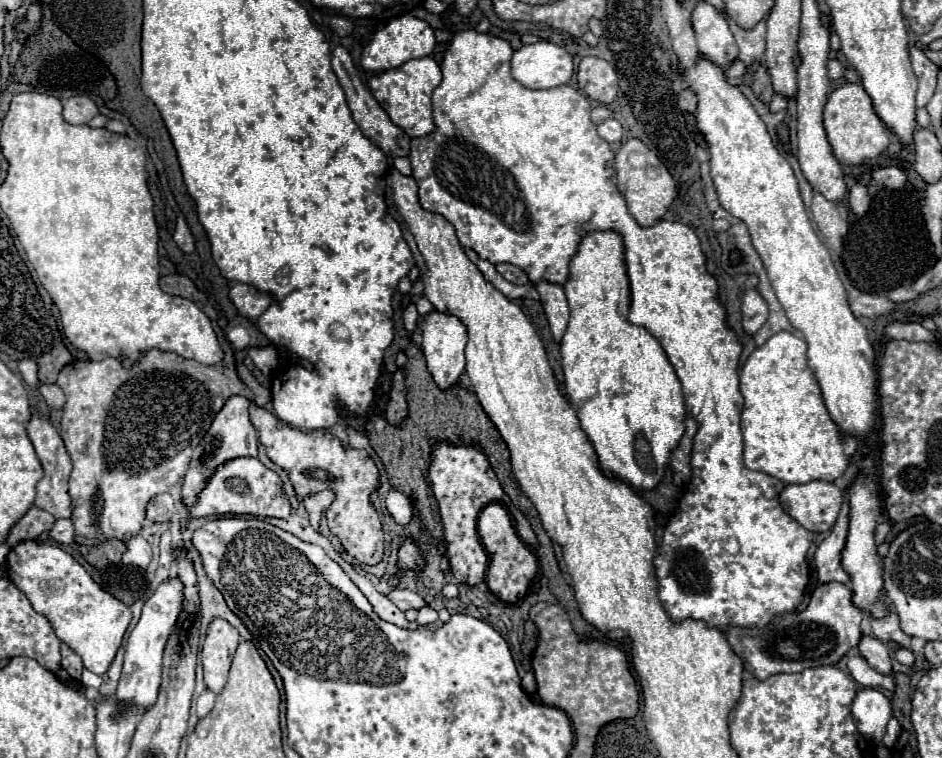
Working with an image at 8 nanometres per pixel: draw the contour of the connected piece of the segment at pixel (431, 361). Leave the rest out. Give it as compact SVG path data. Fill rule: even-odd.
M431 312L423 318L423 354L427 360L427 368L441 390L451 388L461 374L465 372L465 344L467 344L467 328L465 324L449 314Z

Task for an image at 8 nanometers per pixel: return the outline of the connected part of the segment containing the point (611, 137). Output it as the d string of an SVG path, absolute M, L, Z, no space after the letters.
M613 118L601 122L597 128L599 128L599 136L601 136L603 140L607 140L609 144L613 144L613 146L623 140L623 128L621 128L621 124L619 124L617 120L613 120Z

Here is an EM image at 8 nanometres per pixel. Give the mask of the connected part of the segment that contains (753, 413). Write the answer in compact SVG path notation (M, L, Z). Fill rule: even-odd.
M777 332L763 346L755 348L741 368L739 390L745 398L741 432L745 438L745 466L749 470L765 472L785 484L805 484L811 480L833 482L847 472L851 458L857 452L857 440L853 436L843 436L829 418L819 384L807 366L807 342L803 338L797 338L791 332Z

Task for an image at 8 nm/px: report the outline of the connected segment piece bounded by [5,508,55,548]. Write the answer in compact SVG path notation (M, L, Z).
M31 508L31 510L9 530L5 544L11 548L11 546L15 546L15 544L19 544L19 542L23 542L23 540L33 540L33 538L41 536L43 532L51 530L53 522L55 522L55 518L53 518L49 512L45 512L45 510L41 510L41 508Z

